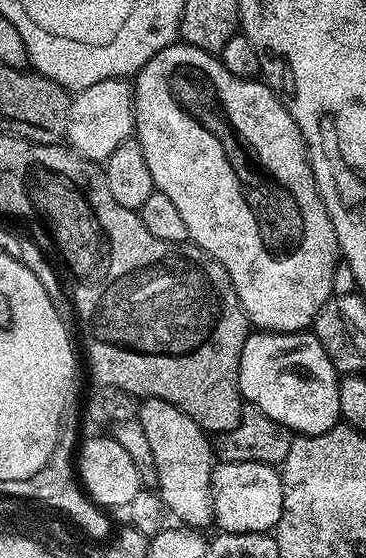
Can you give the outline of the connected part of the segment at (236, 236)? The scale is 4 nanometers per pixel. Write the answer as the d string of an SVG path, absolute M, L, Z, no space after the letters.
M182 42L171 44L165 50L161 50L157 54L153 54L153 58L149 58L149 62L145 62L145 66L133 80L133 87L135 90L135 131L133 133L134 139L138 140L141 150L145 153L145 163L149 166L149 174L153 174L153 182L155 183L155 191L161 194L166 194L173 203L177 205L177 210L181 214L181 218L185 222L185 230L189 237L190 243L196 244L203 252L208 252L221 267L223 267L229 274L229 278L233 282L233 286L237 290L237 298L241 302L241 306L245 310L248 321L256 329L265 332L301 332L310 329L314 325L317 314L321 310L321 306L325 306L325 302L333 295L331 287L333 286L333 270L341 263L341 253L339 250L339 243L337 242L337 234L333 222L329 218L327 208L323 204L323 200L319 196L319 187L315 185L315 176L311 172L311 161L307 154L307 143L303 141L301 130L297 126L297 122L289 114L289 110L284 106L283 101L267 87L266 83L260 82L258 79L242 80L233 74L229 74L229 70L225 70L222 60L218 55L201 50L197 46L189 46Z

